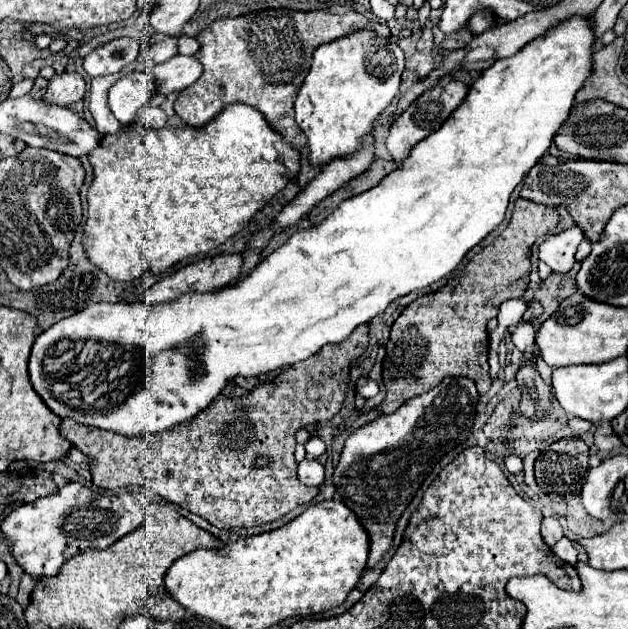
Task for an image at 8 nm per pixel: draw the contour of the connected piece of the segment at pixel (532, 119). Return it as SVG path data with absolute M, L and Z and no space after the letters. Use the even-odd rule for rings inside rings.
M569 19L569 21L561 23L561 27L549 29L541 39L527 43L517 55L513 55L509 59L501 59L493 67L483 71L481 77L471 85L471 91L467 93L465 101L457 107L457 111L451 113L451 117L441 125L441 129L431 133L423 141L419 141L411 149L409 157L395 171L391 171L377 187L373 187L361 195L345 199L319 225L295 231L279 249L275 249L263 261L259 261L257 267L245 279L233 281L233 283L229 283L217 291L211 291L211 293L183 293L175 301L157 303L157 305L147 305L143 301L93 303L93 305L85 307L83 311L79 311L77 315L65 317L59 323L55 323L53 327L49 327L47 331L43 331L41 335L37 335L33 349L31 349L31 355L29 355L29 381L35 389L35 393L61 419L73 419L77 423L107 429L107 431L127 435L127 437L149 437L149 435L161 433L161 431L169 431L175 425L181 425L185 421L191 421L195 415L205 411L213 403L213 399L227 387L227 383L233 381L235 377L259 377L259 375L265 375L269 371L275 371L281 367L293 365L297 361L309 359L311 355L321 351L323 345L345 341L357 325L367 323L375 315L383 313L391 301L395 301L395 299L399 299L411 291L425 289L425 287L433 285L435 281L443 279L445 275L449 275L461 263L461 259L467 255L467 251L471 247L481 243L495 227L501 225L501 221L505 219L507 205L509 205L509 195L523 181L525 173L529 173L529 169L547 153L557 129L565 123L565 119L573 107L577 87L581 87L581 83L585 83L585 79L589 77L589 55L593 53L591 47L595 41L589 23L591 23L589 19ZM101 397L103 397L103 403L97 405L97 401Z

